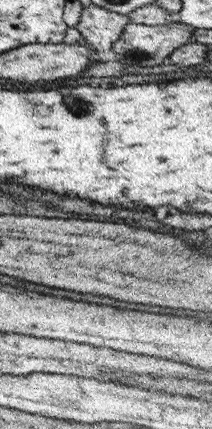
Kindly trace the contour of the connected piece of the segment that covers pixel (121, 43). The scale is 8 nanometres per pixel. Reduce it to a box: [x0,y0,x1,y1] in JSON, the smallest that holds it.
[111,19,192,64]

